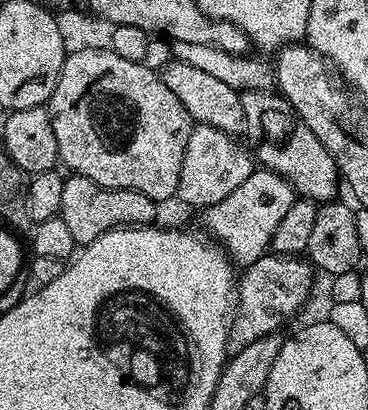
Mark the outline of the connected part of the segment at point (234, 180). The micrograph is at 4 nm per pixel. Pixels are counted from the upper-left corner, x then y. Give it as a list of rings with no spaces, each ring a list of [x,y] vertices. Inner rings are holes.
[[[196,123],[190,133],[190,141],[186,141],[186,153],[182,157],[182,173],[178,177],[176,190],[178,199],[188,207],[203,209],[218,205],[222,197],[230,197],[230,193],[234,193],[234,189],[238,189],[238,185],[242,185],[242,181],[246,181],[246,177],[250,177],[250,173],[254,170],[254,156],[251,150],[243,142],[240,142],[241,144],[236,142],[240,141],[210,125]]]

